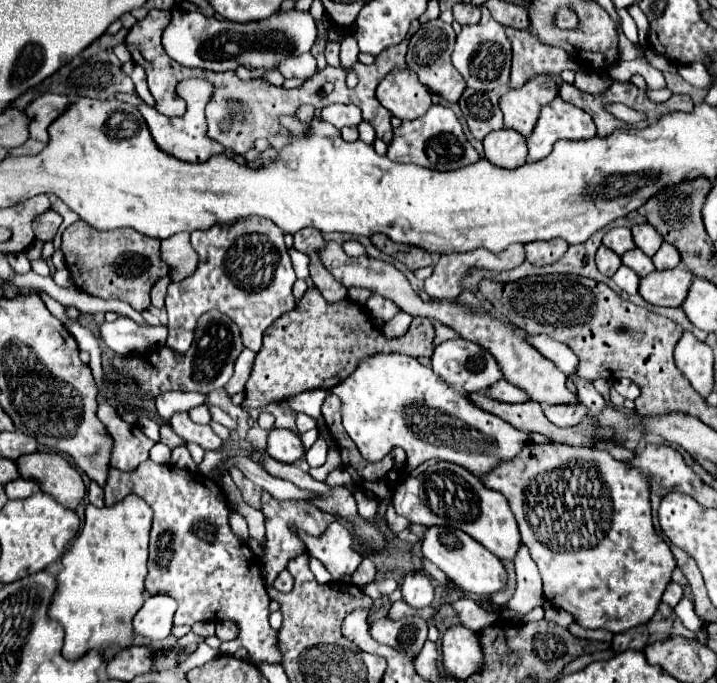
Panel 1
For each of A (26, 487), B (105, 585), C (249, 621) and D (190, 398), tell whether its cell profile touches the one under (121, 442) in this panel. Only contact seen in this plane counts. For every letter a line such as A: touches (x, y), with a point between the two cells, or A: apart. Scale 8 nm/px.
A: apart
B: apart
C: touches (128, 470)
D: apart

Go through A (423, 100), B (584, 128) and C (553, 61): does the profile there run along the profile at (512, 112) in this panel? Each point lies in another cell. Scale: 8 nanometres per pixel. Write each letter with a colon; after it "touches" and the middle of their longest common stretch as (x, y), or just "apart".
A: apart
B: touches (539, 114)
C: touches (529, 80)

